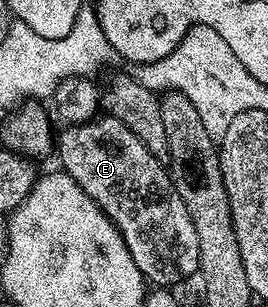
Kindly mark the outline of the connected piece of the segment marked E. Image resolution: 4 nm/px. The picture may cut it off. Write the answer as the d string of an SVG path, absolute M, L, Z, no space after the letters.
M98 115L92 121L78 125L65 125L55 137L55 157L61 160L60 168L83 187L87 195L103 212L113 220L115 227L123 235L135 265L153 287L177 287L192 272L200 270L199 235L195 235L195 223L191 223L191 215L187 215L187 207L183 207L183 199L173 186L169 170L162 158L151 155L147 147L143 147L143 139L127 127L119 119L108 115Z

